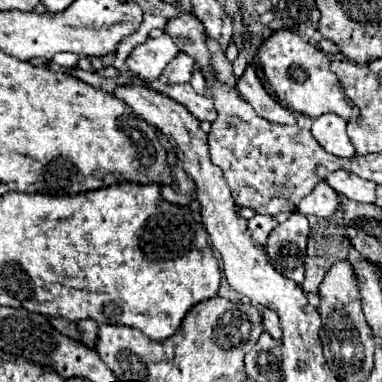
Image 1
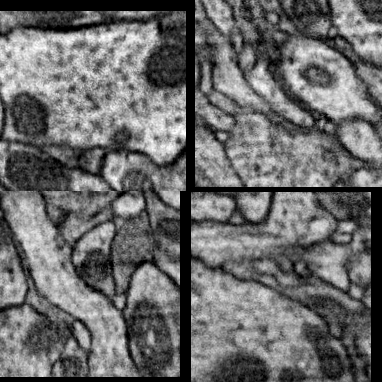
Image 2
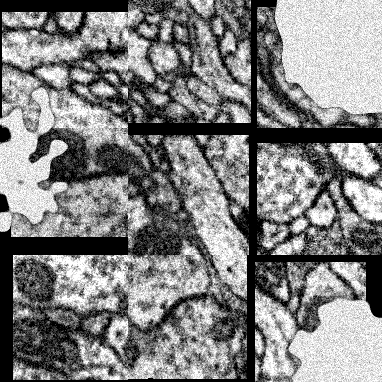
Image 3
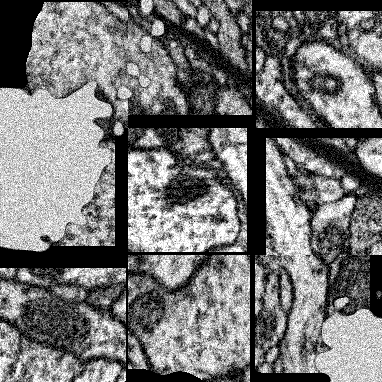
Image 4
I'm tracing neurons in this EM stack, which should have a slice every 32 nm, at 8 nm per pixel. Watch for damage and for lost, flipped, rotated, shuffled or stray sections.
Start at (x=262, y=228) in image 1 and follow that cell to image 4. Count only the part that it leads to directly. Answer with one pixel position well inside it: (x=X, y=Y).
(x=327, y=191)

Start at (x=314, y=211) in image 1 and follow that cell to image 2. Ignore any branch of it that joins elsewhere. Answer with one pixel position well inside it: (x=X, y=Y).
(x=130, y=205)

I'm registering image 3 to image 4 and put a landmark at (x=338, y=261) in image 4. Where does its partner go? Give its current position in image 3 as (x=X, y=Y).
(x=303, y=306)

